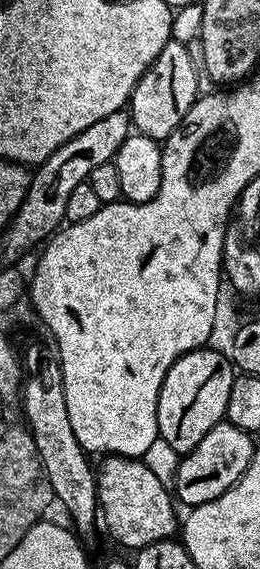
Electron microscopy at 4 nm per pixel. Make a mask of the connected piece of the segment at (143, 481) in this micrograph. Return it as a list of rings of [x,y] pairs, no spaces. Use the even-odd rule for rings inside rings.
[[[107,455],[100,461],[103,462],[98,462],[97,480],[101,521],[104,526],[107,524],[112,539],[120,541],[130,551],[138,551],[149,543],[174,538],[177,517],[175,521],[176,502],[172,490],[163,485],[141,459]]]

